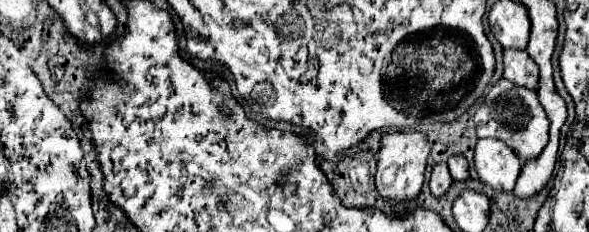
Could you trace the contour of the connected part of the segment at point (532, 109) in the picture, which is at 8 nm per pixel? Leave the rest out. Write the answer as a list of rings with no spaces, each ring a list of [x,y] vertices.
[[[507,79],[497,81],[491,89],[485,91],[481,107],[473,119],[477,125],[477,135],[481,139],[491,137],[507,143],[521,161],[537,159],[549,139],[549,119],[537,99],[537,93],[525,87],[517,87]]]

